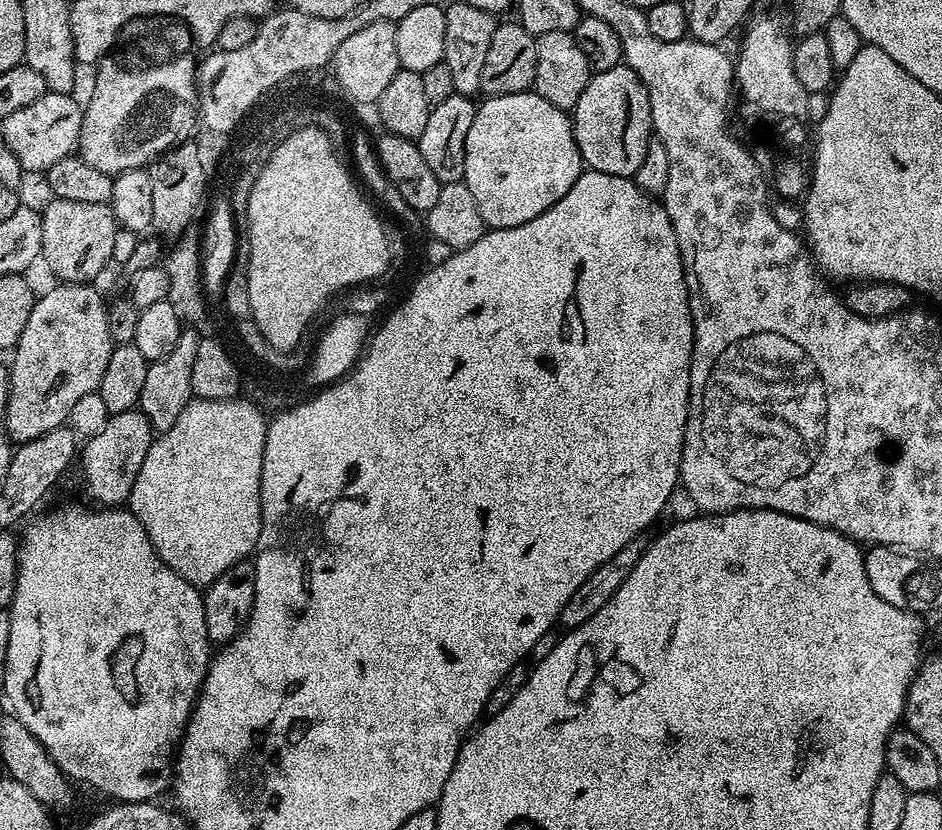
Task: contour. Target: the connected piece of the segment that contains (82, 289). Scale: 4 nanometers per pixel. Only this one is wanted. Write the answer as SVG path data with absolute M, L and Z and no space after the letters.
M63 282L55 285L57 288L52 288L48 293L37 295L36 305L34 310L30 310L30 319L26 321L26 330L22 330L22 338L18 338L16 347L11 353L10 371L8 373L8 405L6 406L6 414L4 421L8 427L8 435L12 437L13 441L23 442L26 440L33 440L42 434L46 434L50 430L61 427L65 423L64 420L88 395L95 393L99 389L102 382L102 374L106 374L106 362L110 362L110 354L114 347L112 339L110 338L110 326L106 326L106 300L103 300L98 293L92 289L91 283L87 284L65 284Z

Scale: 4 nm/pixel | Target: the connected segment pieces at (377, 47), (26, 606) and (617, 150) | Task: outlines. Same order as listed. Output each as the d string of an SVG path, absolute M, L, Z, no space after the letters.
M391 20L370 22L362 30L354 30L342 46L332 55L331 68L338 70L347 99L356 104L375 105L382 98L382 90L390 86L390 78L401 71L398 62L398 45L394 42L396 25Z
M100 506L92 508L60 508L57 512L48 512L45 516L37 515L32 525L24 532L24 540L18 544L18 563L16 566L16 589L12 592L12 602L7 609L10 614L10 646L6 650L6 662L2 666L4 672L4 696L8 699L11 715L17 720L21 720L26 726L26 730L30 730L30 734L34 734L34 738L38 738L38 742L42 742L42 746L50 754L50 758L60 768L61 772L68 777L69 781L77 782L81 780L84 784L89 784L92 788L97 788L104 796L109 796L109 801L119 802L122 804L143 804L145 802L155 801L156 796L160 796L164 791L169 791L170 785L174 780L174 757L178 751L178 745L184 738L184 728L188 725L188 719L192 717L192 708L196 704L196 697L200 695L200 687L204 685L204 679L208 673L210 663L210 641L206 630L206 615L203 613L203 595L201 589L196 588L190 582L186 582L186 578L182 578L174 570L170 570L170 566L166 566L162 562L162 558L154 550L154 546L150 542L150 538L146 534L146 530L142 526L142 522L138 522L138 518L131 510L124 506Z
M622 62L610 70L602 70L592 75L586 90L582 90L582 98L578 98L575 108L571 109L570 119L581 161L591 171L635 177L638 166L642 166L642 158L646 158L646 146L648 141L653 139L654 133L648 91L638 74L634 74L634 70L630 70L628 65Z

